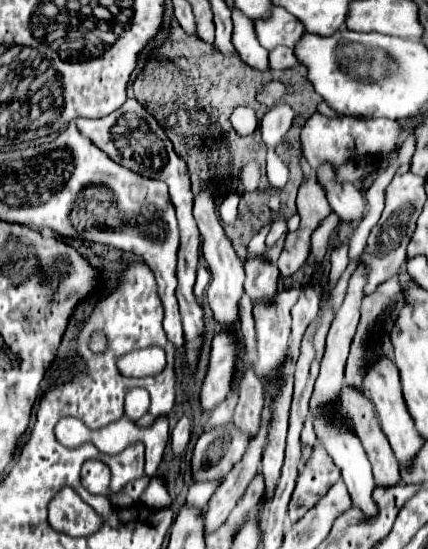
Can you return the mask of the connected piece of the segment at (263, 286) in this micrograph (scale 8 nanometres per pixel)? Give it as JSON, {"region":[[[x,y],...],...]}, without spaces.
{"region":[[[263,255],[245,261],[245,293],[251,299],[275,295],[279,287],[279,269]]]}

